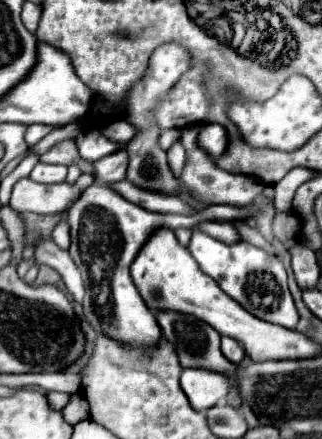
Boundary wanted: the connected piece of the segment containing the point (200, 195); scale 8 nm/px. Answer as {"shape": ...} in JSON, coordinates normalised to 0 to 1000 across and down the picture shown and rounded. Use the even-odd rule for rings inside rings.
{"shape":[[[578,287],[565,296],[565,319],[559,319],[565,333],[578,337],[578,378],[571,378],[565,415],[584,428],[590,446],[621,465],[720,465],[720,469],[776,465],[814,437],[820,419],[789,401],[727,401],[671,383],[665,364],[609,333],[609,310],[615,310],[615,287]]]}

